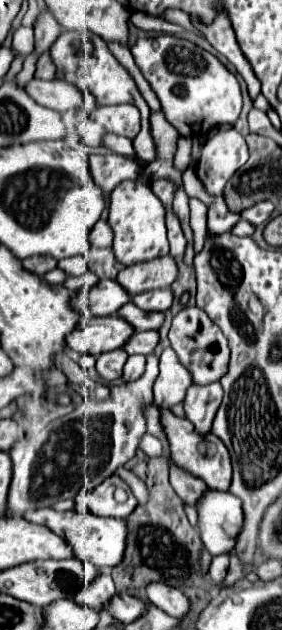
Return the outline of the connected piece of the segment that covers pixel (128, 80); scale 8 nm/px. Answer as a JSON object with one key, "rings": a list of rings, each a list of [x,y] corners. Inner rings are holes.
{"rings":[[[63,31],[57,37],[57,41],[51,45],[51,59],[57,65],[57,71],[63,77],[63,81],[77,85],[79,91],[83,91],[83,93],[91,93],[97,99],[99,107],[117,105],[117,103],[133,103],[141,111],[141,131],[133,139],[135,155],[139,159],[143,159],[145,163],[153,161],[153,141],[149,141],[149,107],[147,107],[145,99],[141,97],[133,77],[113,57],[107,43],[91,31],[87,31],[87,33],[83,33],[83,31]]]}

